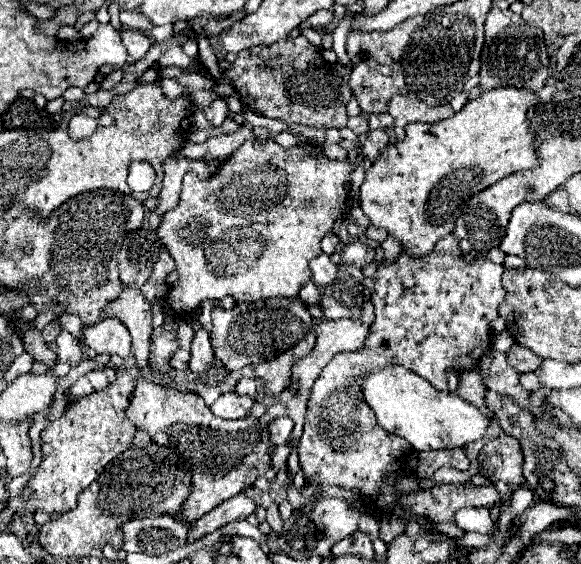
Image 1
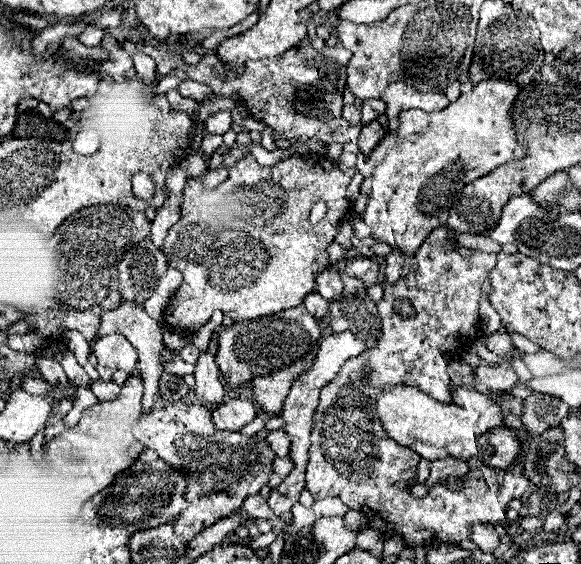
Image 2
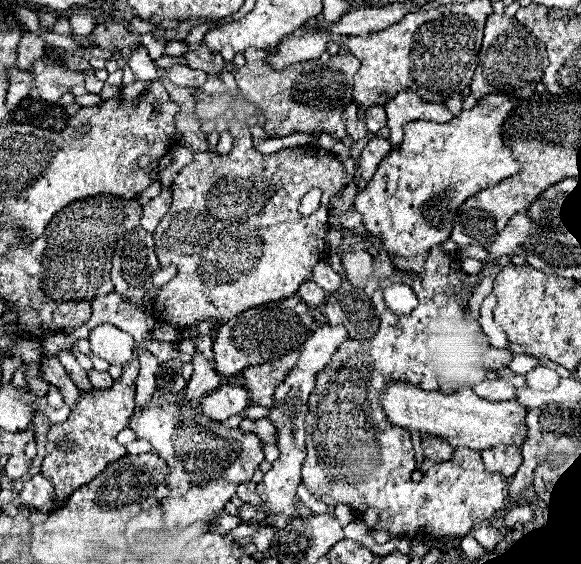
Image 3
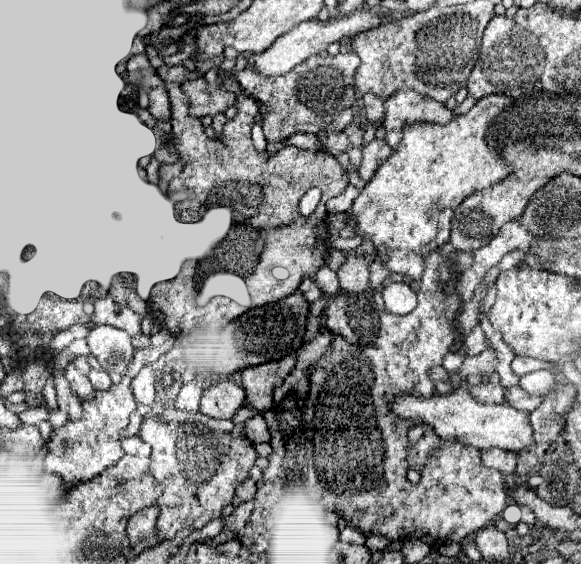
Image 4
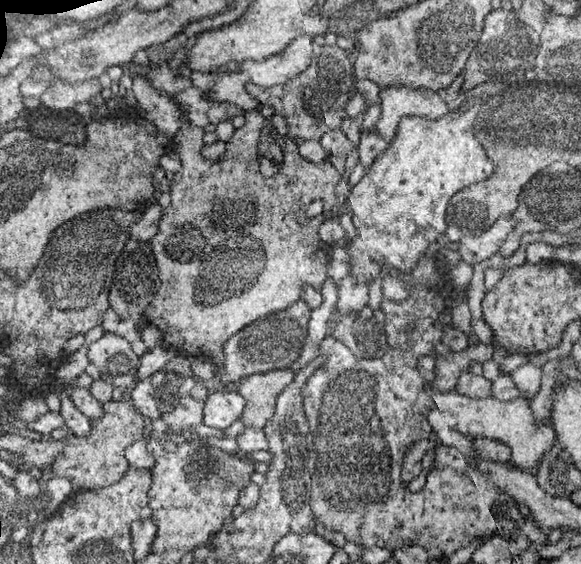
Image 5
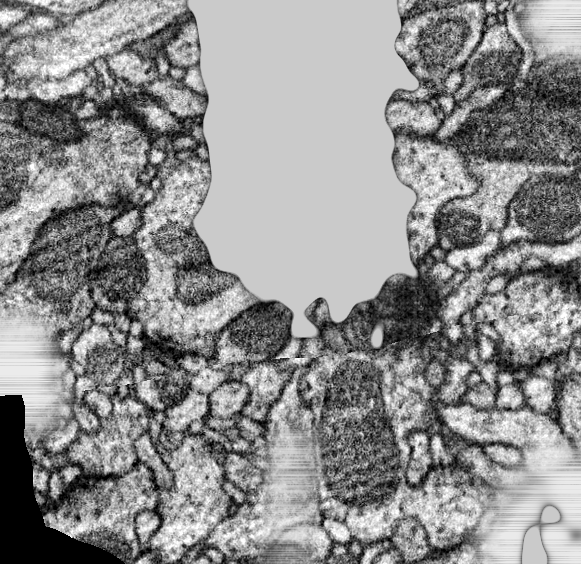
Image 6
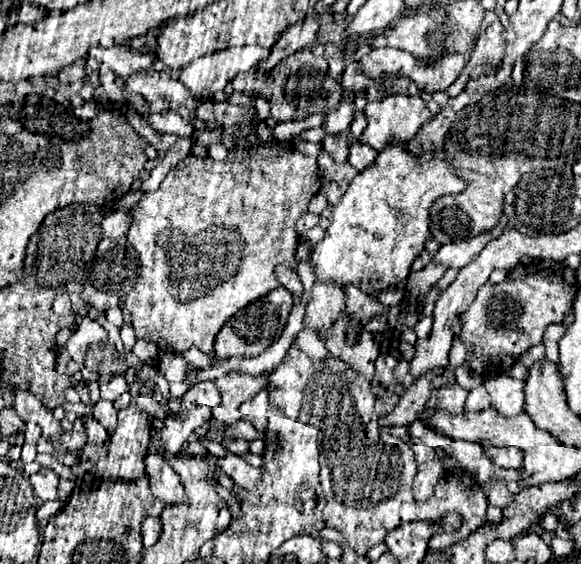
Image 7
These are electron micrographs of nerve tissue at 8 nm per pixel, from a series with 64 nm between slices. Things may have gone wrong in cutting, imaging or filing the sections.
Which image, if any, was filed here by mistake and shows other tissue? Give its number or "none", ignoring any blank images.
none

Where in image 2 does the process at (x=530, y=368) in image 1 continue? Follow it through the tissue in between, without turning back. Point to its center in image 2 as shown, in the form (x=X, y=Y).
(x=500, y=343)

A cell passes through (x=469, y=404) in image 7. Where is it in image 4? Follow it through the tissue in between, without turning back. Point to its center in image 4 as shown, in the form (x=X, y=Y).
(x=519, y=400)

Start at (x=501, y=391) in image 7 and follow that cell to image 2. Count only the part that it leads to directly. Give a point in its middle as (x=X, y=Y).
(x=541, y=364)

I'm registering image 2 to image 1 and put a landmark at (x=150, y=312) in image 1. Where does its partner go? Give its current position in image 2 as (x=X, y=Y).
(x=155, y=324)

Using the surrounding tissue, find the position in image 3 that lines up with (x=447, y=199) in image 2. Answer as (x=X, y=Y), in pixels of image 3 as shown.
(x=452, y=211)

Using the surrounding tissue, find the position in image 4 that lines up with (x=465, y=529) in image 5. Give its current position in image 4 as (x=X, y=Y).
(x=461, y=520)

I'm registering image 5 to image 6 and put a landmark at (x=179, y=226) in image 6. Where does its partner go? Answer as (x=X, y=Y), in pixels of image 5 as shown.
(x=193, y=233)

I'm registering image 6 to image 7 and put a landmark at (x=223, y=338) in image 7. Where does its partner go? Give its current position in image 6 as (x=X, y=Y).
(x=227, y=343)

